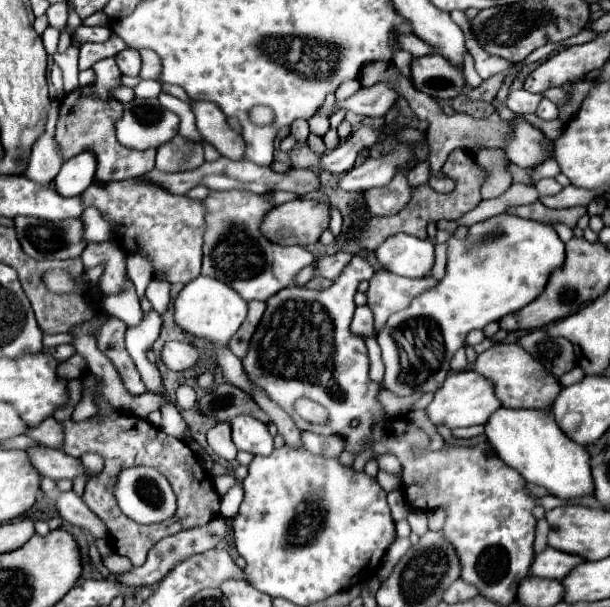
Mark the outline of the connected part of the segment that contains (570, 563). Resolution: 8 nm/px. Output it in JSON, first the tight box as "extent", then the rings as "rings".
{"extent":[530,548,586,580],"rings":[[[546,548],[544,552],[536,554],[530,572],[534,576],[540,576],[540,578],[562,580],[562,578],[568,576],[568,572],[572,568],[576,568],[582,562],[586,562],[586,560],[582,560],[582,556],[570,556],[566,552],[558,552],[554,548]]]}

